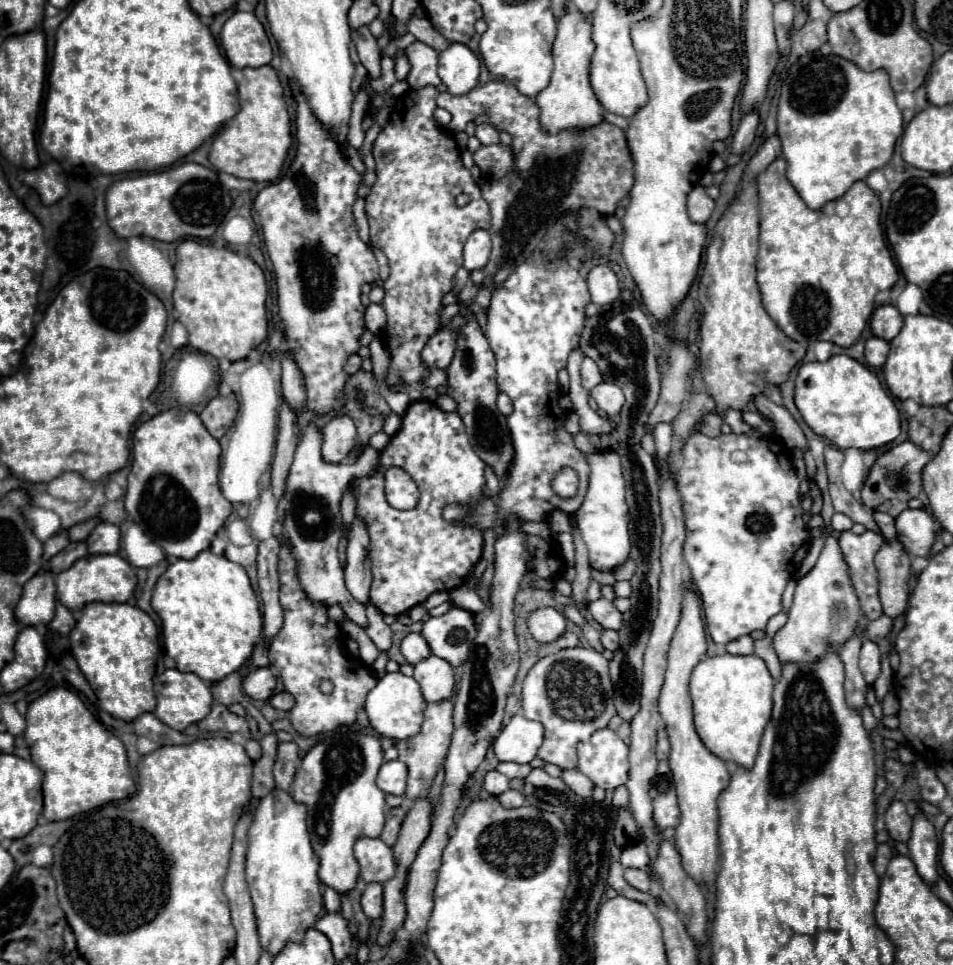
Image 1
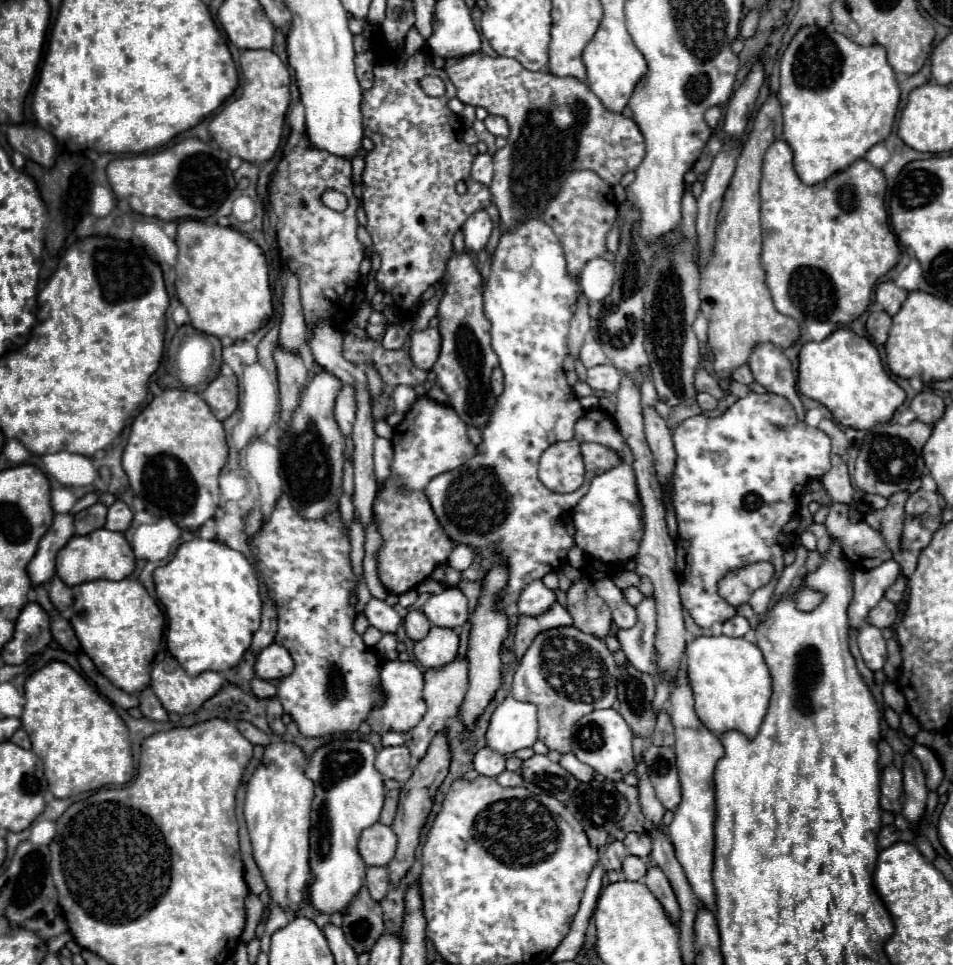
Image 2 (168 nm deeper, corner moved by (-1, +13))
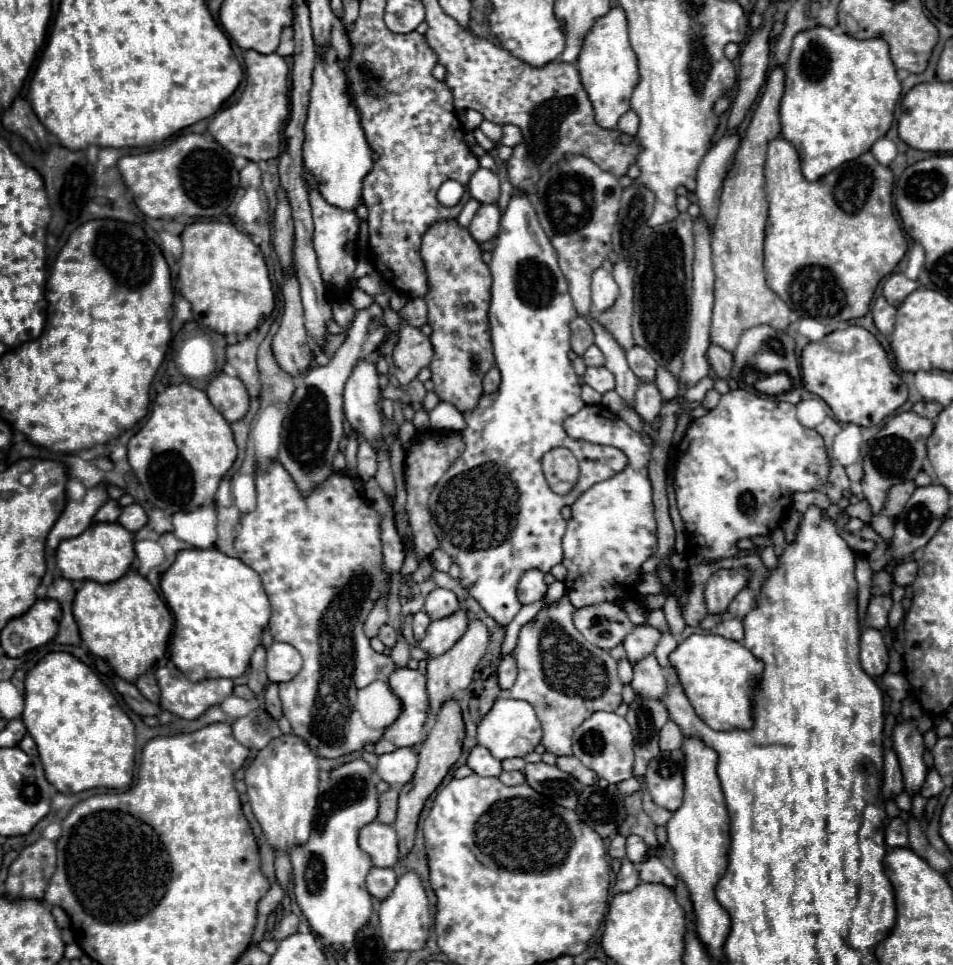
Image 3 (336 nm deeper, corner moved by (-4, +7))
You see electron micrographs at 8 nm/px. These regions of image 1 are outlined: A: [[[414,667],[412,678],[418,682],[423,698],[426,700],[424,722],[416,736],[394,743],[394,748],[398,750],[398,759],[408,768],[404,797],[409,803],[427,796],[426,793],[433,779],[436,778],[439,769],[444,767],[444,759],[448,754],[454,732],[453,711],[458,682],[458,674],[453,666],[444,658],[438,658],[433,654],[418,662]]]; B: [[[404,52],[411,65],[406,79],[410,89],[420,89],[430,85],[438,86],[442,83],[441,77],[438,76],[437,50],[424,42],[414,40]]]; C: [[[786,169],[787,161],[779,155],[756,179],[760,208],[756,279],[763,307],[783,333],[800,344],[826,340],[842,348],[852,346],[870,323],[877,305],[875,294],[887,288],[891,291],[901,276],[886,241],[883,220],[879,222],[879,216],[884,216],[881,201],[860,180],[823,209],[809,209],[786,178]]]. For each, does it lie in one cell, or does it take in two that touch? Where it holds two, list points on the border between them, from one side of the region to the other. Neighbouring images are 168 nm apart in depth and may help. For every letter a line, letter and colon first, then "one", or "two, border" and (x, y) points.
A: two, border (454, 696), (440, 699), (426, 703)
B: one
C: one

